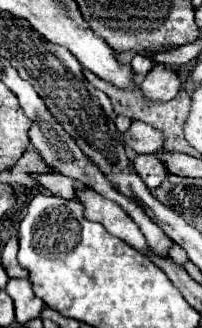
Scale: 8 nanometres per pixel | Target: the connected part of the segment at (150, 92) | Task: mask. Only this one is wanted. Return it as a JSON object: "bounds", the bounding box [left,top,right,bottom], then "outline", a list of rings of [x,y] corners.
{"bounds":[141,64,181,102],"outline":[[[161,64],[153,66],[153,70],[141,82],[141,92],[145,100],[151,102],[167,102],[179,92],[179,88],[181,88],[179,76],[171,68]]]}

